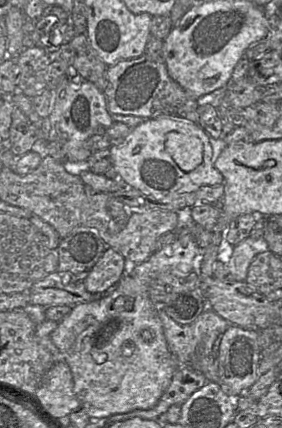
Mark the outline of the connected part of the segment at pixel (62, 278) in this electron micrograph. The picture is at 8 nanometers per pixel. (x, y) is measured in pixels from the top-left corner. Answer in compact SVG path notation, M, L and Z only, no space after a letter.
M55 271L35 282L28 291L29 303L43 307L66 305L75 306L99 299L103 294L88 292L82 281L72 278L69 273Z

